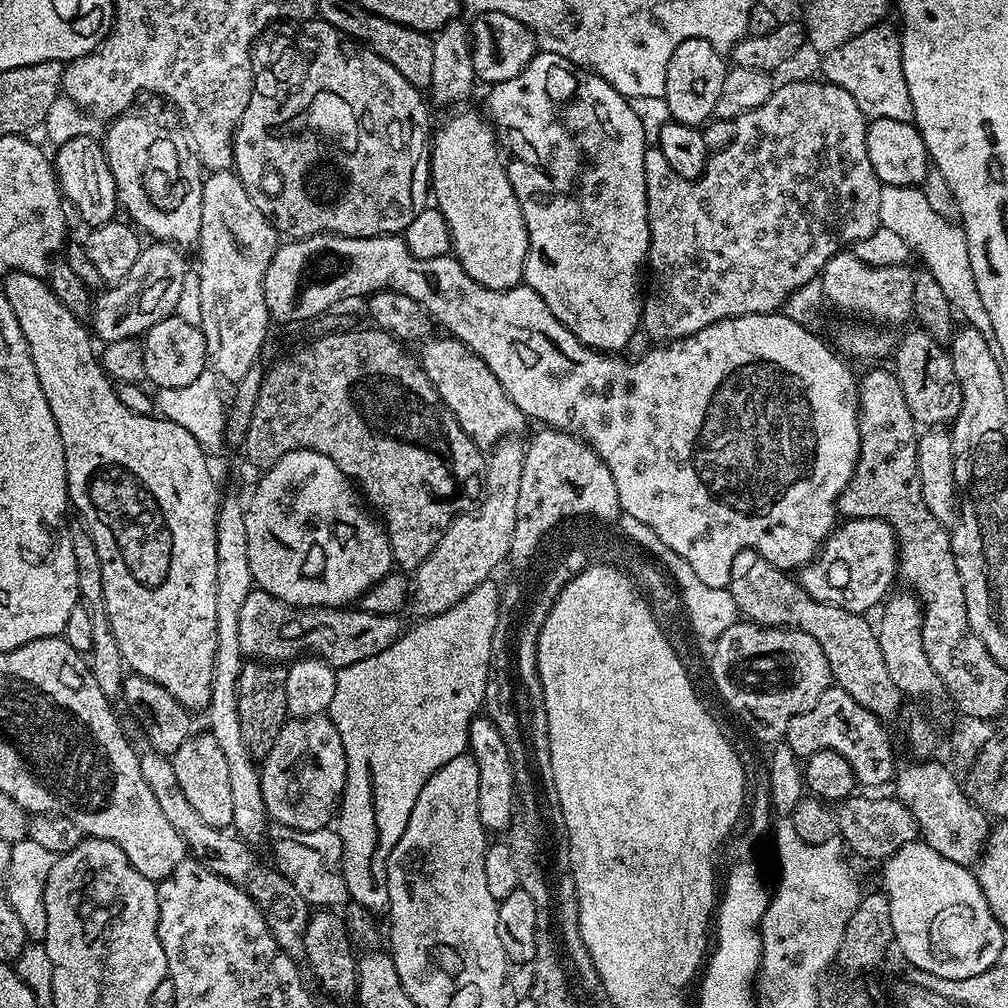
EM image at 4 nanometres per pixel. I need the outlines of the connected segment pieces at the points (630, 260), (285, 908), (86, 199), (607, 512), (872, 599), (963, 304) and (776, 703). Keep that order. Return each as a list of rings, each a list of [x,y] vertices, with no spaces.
[[[537,51],[522,71],[488,91],[487,119],[506,157],[510,186],[522,206],[528,231],[523,283],[533,288],[558,318],[586,346],[623,353],[642,324],[640,267],[648,259],[650,226],[644,150],[646,141],[629,101],[601,76],[571,64],[553,52]]]
[[[151,750],[141,751],[139,757],[142,778],[146,778],[146,786],[150,786],[154,798],[158,798],[158,806],[162,806],[162,814],[166,814],[170,826],[174,826],[174,830],[178,830],[184,839],[187,855],[206,866],[206,870],[241,888],[263,914],[270,934],[274,934],[274,942],[284,948],[287,956],[303,957],[303,934],[310,915],[310,905],[302,898],[302,894],[298,894],[298,890],[294,890],[294,882],[287,880],[276,867],[266,868],[252,853],[255,852],[253,847],[236,835],[235,831],[207,825],[187,802],[186,795],[182,794],[169,757]]]
[[[96,136],[70,138],[70,142],[55,149],[54,171],[63,199],[88,223],[88,226],[105,224],[114,219],[118,212],[116,183],[112,165],[104,157],[104,145]]]
[[[547,426],[528,440],[524,450],[522,486],[518,486],[518,514],[514,518],[514,538],[508,555],[511,563],[524,566],[540,551],[549,534],[571,516],[597,516],[600,520],[619,521],[620,499],[610,466],[579,435],[559,432]]]
[[[874,518],[845,519],[837,523],[820,545],[819,552],[798,572],[800,584],[810,598],[861,614],[868,614],[889,595],[888,587],[897,576],[896,535],[889,524]]]
[[[883,185],[878,198],[878,218],[880,219],[880,227],[894,230],[894,234],[902,237],[915,255],[917,252],[924,259],[923,267],[932,275],[934,282],[938,282],[940,289],[946,293],[946,298],[952,304],[953,309],[959,315],[960,312],[964,315],[963,323],[967,327],[978,330],[978,334],[991,337],[990,314],[986,310],[986,306],[982,306],[982,297],[979,296],[978,286],[974,282],[974,270],[970,270],[970,250],[968,249],[963,227],[957,221],[947,220],[938,214],[926,202],[926,196],[920,186],[911,188],[910,186]]]
[[[737,622],[716,639],[713,648],[716,649],[712,652],[710,674],[712,670],[712,680],[720,691],[719,699],[736,713],[747,725],[747,731],[760,742],[783,741],[790,718],[806,714],[806,710],[810,710],[810,706],[814,706],[814,702],[818,702],[818,698],[822,698],[824,691],[833,683],[830,662],[826,662],[822,646],[798,628],[765,628],[763,624]]]

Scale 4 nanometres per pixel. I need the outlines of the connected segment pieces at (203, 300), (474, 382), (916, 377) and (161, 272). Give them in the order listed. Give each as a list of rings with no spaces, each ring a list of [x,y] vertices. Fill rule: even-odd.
[[[235,171],[207,173],[198,241],[200,264],[196,268],[201,279],[198,327],[204,333],[207,363],[221,381],[241,380],[257,365],[270,325],[264,279],[277,247],[278,233],[272,221],[254,206]]]
[[[428,338],[419,345],[418,359],[426,378],[438,390],[440,400],[451,410],[458,426],[474,443],[481,446],[494,446],[505,436],[516,436],[526,425],[526,417],[518,406],[502,390],[502,382],[494,378],[490,366],[482,362],[461,340]]]
[[[916,326],[913,329],[898,340],[894,348],[894,371],[902,386],[902,394],[906,394],[906,406],[910,406],[910,414],[917,425],[951,425],[958,410],[962,410],[962,386],[958,382],[958,374],[954,374],[952,353],[945,345],[930,338],[923,328]]]
[[[155,241],[141,247],[138,262],[122,282],[103,289],[93,301],[90,326],[101,343],[141,337],[158,322],[173,315],[186,289],[182,281],[188,263],[179,247],[167,241]]]

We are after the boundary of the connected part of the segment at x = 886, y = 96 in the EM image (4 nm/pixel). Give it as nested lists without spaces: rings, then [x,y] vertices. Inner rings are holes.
[[[884,25],[872,26],[825,53],[821,57],[821,75],[827,83],[849,91],[867,119],[893,118],[911,123],[913,103],[902,71],[900,38],[896,30]]]

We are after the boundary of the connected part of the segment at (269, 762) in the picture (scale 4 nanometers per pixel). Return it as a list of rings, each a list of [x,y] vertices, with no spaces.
[[[324,714],[292,718],[284,723],[260,768],[264,809],[269,817],[275,823],[307,832],[333,823],[345,782],[344,743],[331,719]]]

